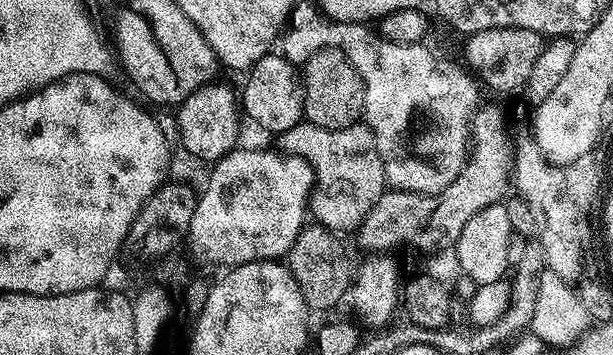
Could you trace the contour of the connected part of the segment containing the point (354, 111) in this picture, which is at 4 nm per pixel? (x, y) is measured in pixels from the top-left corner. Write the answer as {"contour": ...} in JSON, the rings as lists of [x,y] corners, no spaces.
{"contour":[[[317,48],[303,63],[303,81],[305,84],[304,121],[319,128],[338,130],[358,125],[365,112],[365,85],[351,60],[336,48]]]}

